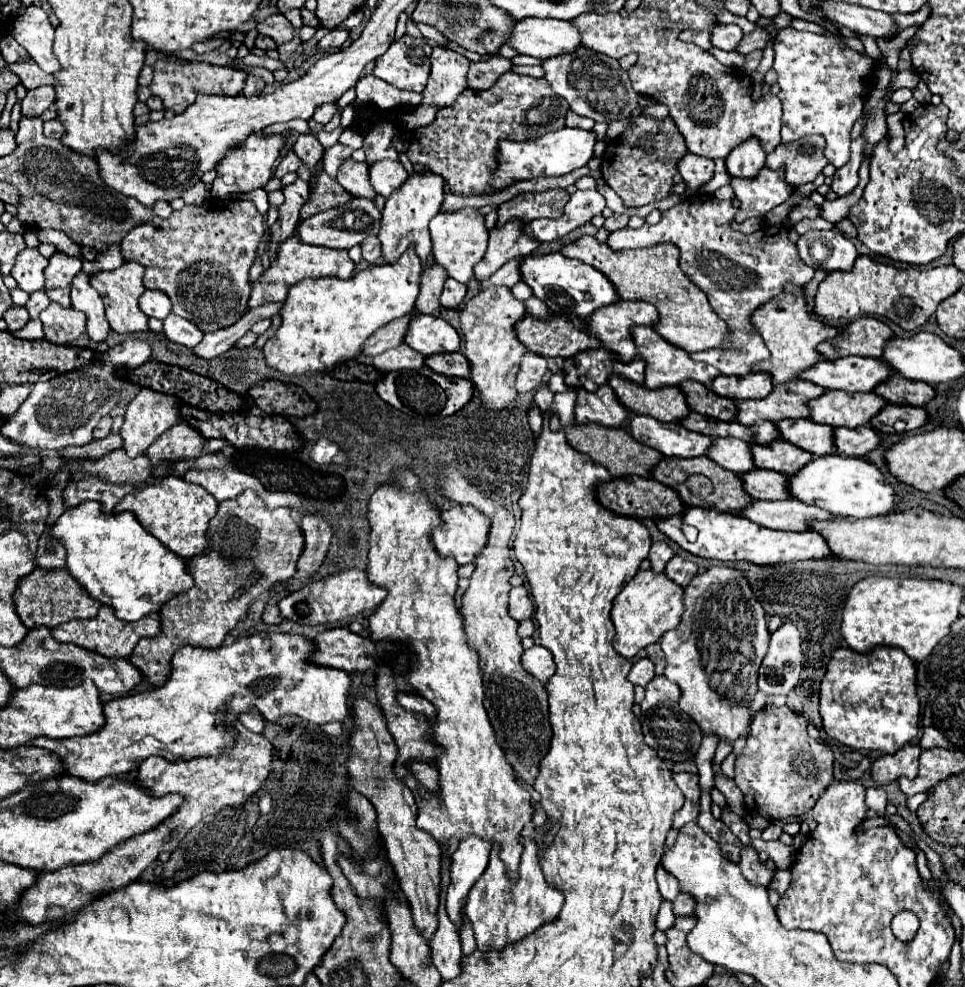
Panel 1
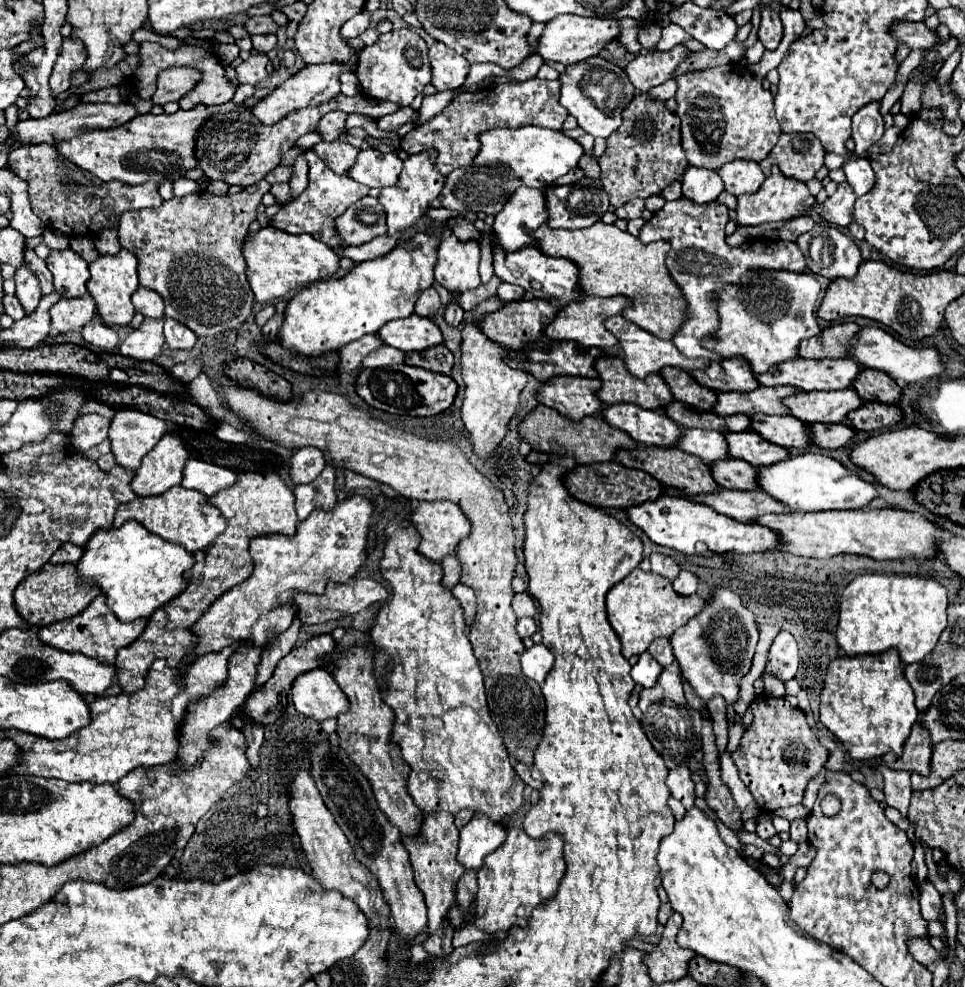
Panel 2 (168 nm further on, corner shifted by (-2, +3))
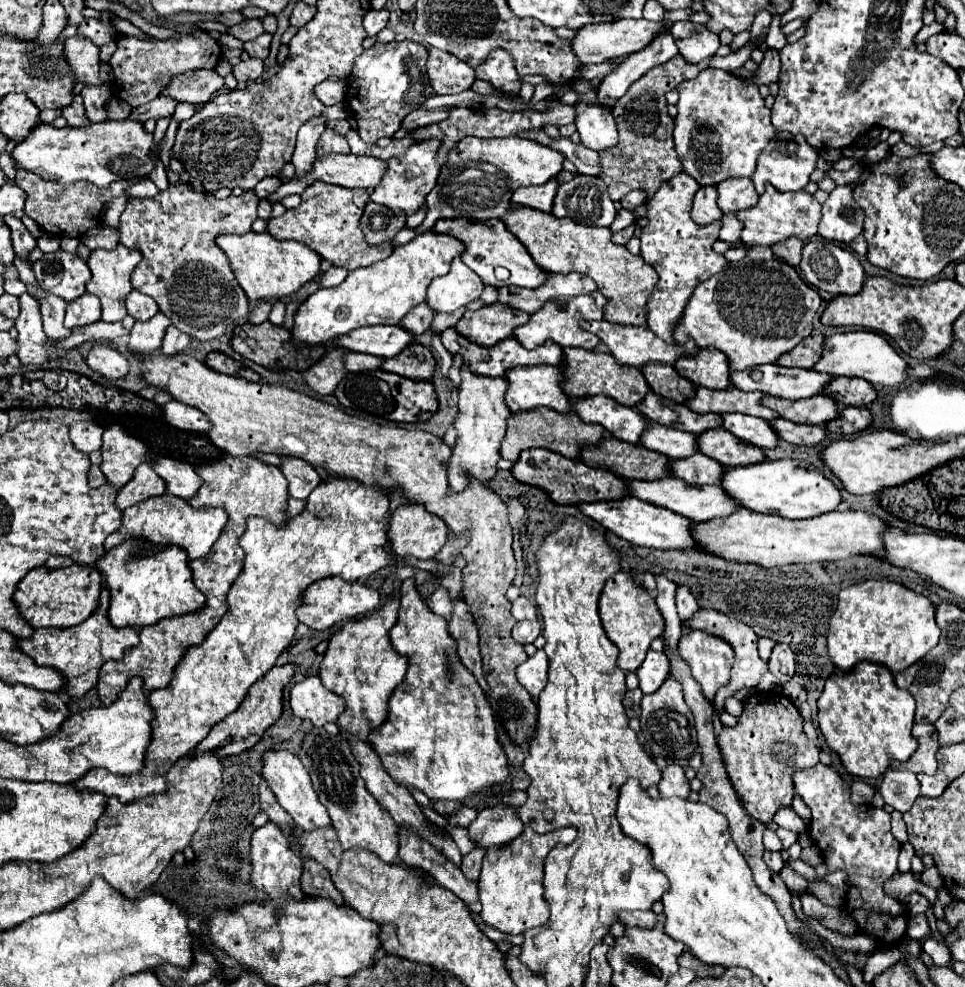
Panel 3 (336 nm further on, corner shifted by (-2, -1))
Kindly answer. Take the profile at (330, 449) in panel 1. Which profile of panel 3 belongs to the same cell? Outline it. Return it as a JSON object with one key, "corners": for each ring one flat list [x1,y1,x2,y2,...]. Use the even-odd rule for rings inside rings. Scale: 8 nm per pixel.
{"corners":[[288,457,282,463,282,473,288,479,288,493,296,499,308,499,308,495,322,483,316,469,298,457]]}

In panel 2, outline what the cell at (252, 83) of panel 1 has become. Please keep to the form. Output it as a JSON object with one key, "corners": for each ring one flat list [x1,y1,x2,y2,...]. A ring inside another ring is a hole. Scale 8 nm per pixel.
{"corners":[[252,53,244,63,240,63,236,67,238,81,258,85,258,81,262,81,268,75,266,73,266,63,268,63,268,57,264,53]]}

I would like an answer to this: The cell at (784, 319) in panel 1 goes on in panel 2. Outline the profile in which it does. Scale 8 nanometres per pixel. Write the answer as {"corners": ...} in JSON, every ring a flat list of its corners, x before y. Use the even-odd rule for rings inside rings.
{"corners":[[760,269,750,275,744,275,740,283,728,285,720,291,720,295,716,295,716,301,720,303,720,307,716,307,716,311,720,311,720,327,714,339,704,341,704,347,716,351,720,357,744,357,754,373,764,373,770,365,798,357,798,343,820,333,818,319,814,311,810,311,810,287,820,287,814,275,810,273]]}

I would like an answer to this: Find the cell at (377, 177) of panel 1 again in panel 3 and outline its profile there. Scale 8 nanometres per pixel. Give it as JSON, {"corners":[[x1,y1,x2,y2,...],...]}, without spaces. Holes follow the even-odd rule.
{"corners":[[326,155,324,159,314,161,314,169,304,179,290,179,274,195,268,197,270,203,278,203,282,197,292,193,302,193,314,181,326,181,332,185,348,189,370,189,376,187,386,175,388,163,376,157,358,157,358,155]]}

